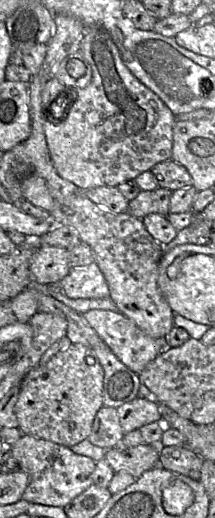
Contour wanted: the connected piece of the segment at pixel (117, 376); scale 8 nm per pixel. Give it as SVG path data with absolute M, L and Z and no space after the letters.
M104 341L92 349L104 370L104 406L118 408L142 396L140 375L129 369Z

